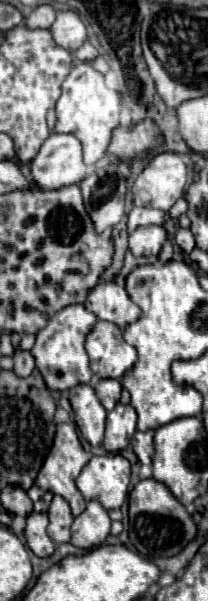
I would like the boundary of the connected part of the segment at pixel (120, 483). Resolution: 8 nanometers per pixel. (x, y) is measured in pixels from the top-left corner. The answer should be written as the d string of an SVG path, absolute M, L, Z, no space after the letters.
M122 455L92 457L76 479L86 501L96 499L104 509L120 509L128 497L130 463Z

